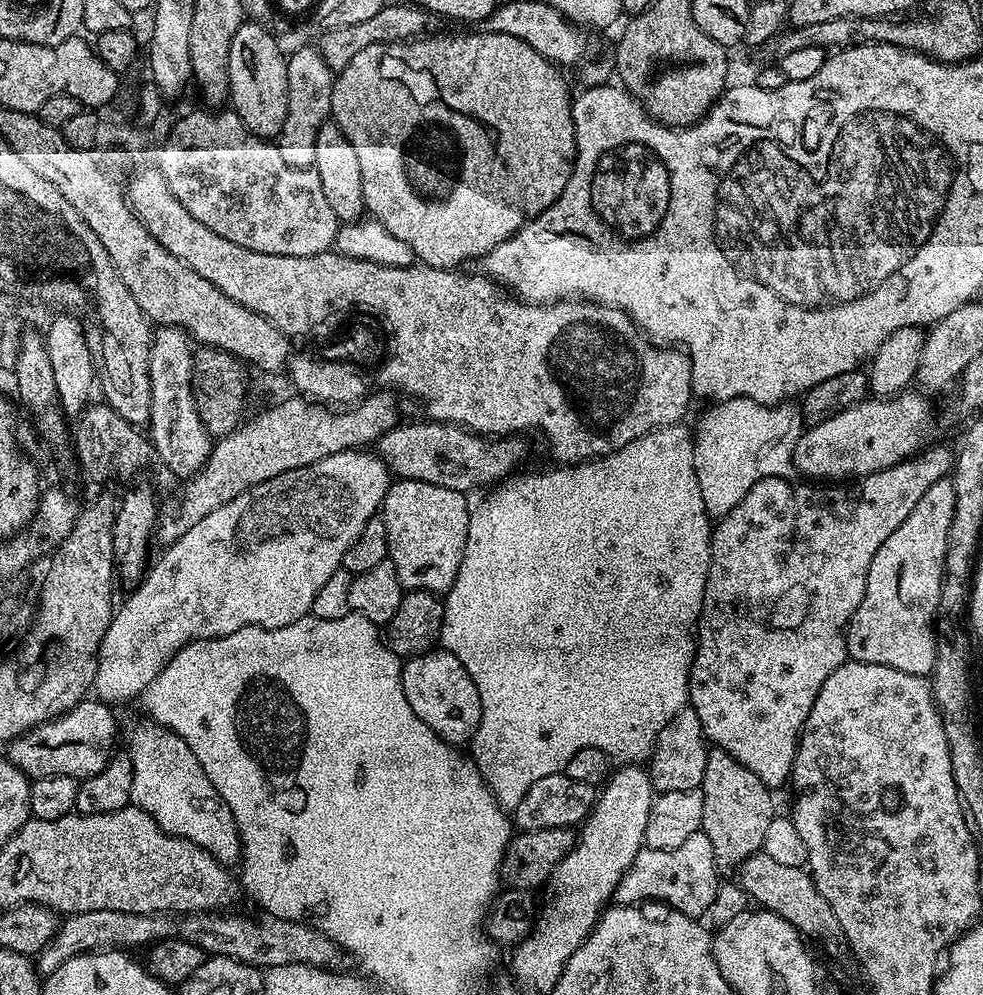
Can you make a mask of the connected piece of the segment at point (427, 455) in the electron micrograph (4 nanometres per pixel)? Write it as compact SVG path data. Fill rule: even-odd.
M401 423L376 441L375 451L393 477L430 482L434 486L446 486L446 490L468 494L471 488L495 485L511 477L511 472L524 460L524 452L515 444L515 439L489 438L456 424L423 423Z

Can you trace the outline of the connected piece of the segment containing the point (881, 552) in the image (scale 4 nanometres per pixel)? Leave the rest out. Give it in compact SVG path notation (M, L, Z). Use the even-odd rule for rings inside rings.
M951 479L934 482L922 494L910 518L878 546L866 578L866 594L848 624L848 656L858 662L890 666L906 674L928 676L936 667L936 607L942 594L946 544L956 495Z

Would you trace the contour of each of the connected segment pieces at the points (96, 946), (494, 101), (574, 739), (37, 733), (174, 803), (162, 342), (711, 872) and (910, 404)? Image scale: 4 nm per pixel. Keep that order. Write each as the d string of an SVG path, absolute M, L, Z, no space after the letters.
M90 910L78 912L67 917L68 920L57 927L52 941L35 957L34 963L41 973L58 970L62 962L87 952L106 952L109 950L136 950L151 946L157 940L166 940L173 935L171 915L151 916L150 914L126 914L122 910Z
M460 30L453 36L425 35L423 38L399 44L375 44L366 46L332 81L331 119L346 134L350 146L358 153L358 167L362 169L362 194L367 215L394 238L410 246L413 257L431 268L459 269L467 260L479 261L487 256L506 238L542 214L558 199L570 182L570 174L576 161L576 131L572 117L574 92L568 89L564 76L557 65L538 54L534 46L526 46L522 38L510 38L510 34L485 32L483 30Z
M681 422L655 428L598 460L552 466L549 472L536 472L521 480L501 483L495 489L497 492L477 512L475 509L469 515L462 566L458 566L458 578L454 578L454 586L444 600L439 647L454 654L454 658L466 666L466 674L474 678L474 686L478 686L482 718L470 741L470 759L476 763L489 790L505 810L515 810L526 790L530 790L538 778L563 772L578 750L597 748L606 753L609 761L620 766L636 766L647 761L658 734L662 734L662 726L666 726L678 710L689 707L688 683L696 657L700 611L712 557L714 524L703 506L701 487L695 474L694 432L686 425Z
M85 698L69 712L63 712L17 736L7 745L8 761L18 766L18 770L22 770L29 781L47 776L69 776L81 781L98 774L98 770L102 770L102 766L106 766L106 762L110 762L117 751L116 718L111 710L113 711L99 698Z
M155 722L140 724L136 728L136 733L132 736L132 745L126 748L127 755L132 757L132 769L134 770L134 786L132 787L132 804L135 807L146 810L154 822L164 832L172 836L181 836L206 850L219 864L225 866L239 865L242 860L242 849L240 847L240 831L234 822L234 814L226 802L214 790L210 778L202 770L194 750L178 738L176 732L171 732L169 728L163 728L162 725Z
M160 326L155 329L150 350L150 418L148 424L150 439L156 448L159 463L169 468L173 477L187 478L199 472L212 453L213 437L209 436L206 426L202 426L202 418L198 418L198 410L192 393L192 358L194 344L187 332L181 328Z
M698 831L682 846L674 846L674 850L654 850L647 846L641 848L640 853L634 858L630 870L618 882L616 887L615 903L620 906L636 906L640 900L661 900L664 904L669 904L669 909L681 912L693 918L700 918L707 913L708 907L714 902L714 894L719 890L722 883L721 873L714 862L714 846L710 846L710 838L706 838L704 831Z
M905 390L899 396L891 398L865 398L861 404L834 414L834 418L826 418L826 422L811 425L802 432L794 450L793 461L797 473L812 482L848 482L853 478L869 476L878 470L893 468L909 456L917 455L925 447L924 439L928 436L932 416L928 413L929 397L919 391L912 391Z

